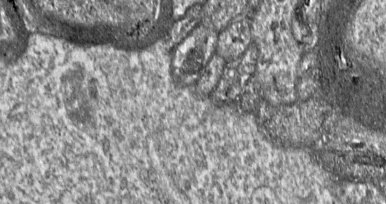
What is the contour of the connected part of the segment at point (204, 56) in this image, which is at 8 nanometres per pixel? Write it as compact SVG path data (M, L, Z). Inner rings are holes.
M200 23L175 47L171 74L177 84L195 86L216 53L218 34L210 24Z

